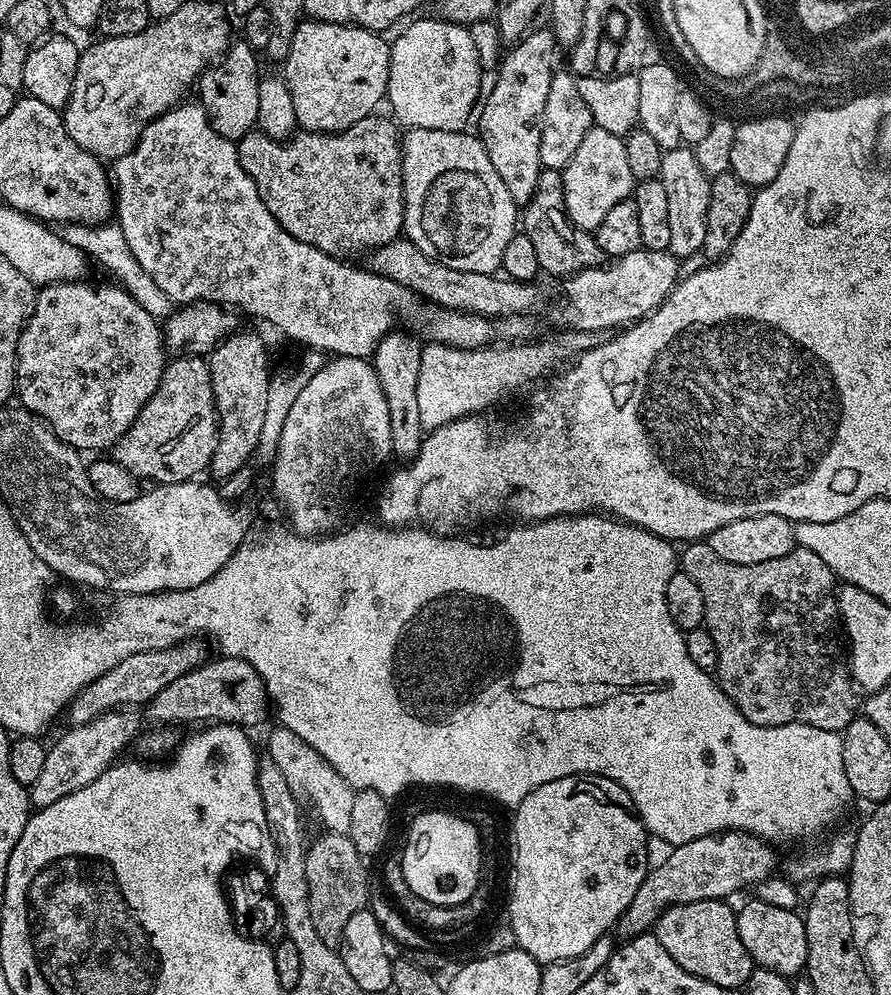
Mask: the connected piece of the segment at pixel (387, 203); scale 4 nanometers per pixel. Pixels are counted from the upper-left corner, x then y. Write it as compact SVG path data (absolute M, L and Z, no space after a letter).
M373 114L354 122L341 132L297 131L286 140L275 140L264 132L253 130L235 141L242 170L250 174L266 210L296 240L320 248L328 256L354 258L374 248L386 246L404 231L404 187L400 165L401 133L387 115Z

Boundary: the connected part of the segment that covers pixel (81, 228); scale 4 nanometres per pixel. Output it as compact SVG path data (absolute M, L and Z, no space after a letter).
M101 222L99 224L68 224L63 229L62 235L64 240L74 246L78 250L82 250L89 261L101 264L112 277L130 293L138 302L138 306L142 306L142 310L146 310L146 314L155 316L157 320L164 322L172 315L174 305L170 294L165 294L158 287L158 282L154 282L154 278L150 278L150 274L146 274L146 270L142 270L142 266L138 266L138 258L134 258L134 250L130 250L130 246L126 243L126 234L122 234L119 223Z

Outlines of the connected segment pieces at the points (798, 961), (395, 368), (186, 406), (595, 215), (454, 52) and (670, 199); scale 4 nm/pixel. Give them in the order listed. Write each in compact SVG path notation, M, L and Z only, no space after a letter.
M755 898L749 900L749 904L738 908L736 921L738 938L742 938L742 946L746 946L746 954L750 954L753 965L774 970L789 978L801 975L808 967L803 915L796 910L782 910L782 906L770 906L770 902L762 902Z
M393 330L376 343L376 351L370 357L372 369L378 374L386 407L390 413L390 442L392 456L400 462L411 461L420 452L426 429L418 411L418 366L422 344L415 335L404 330Z
M180 354L165 363L158 390L149 398L146 406L142 406L138 418L134 418L126 434L122 434L122 438L112 445L110 456L118 462L118 466L126 466L126 470L140 477L141 481L153 485L180 484L184 480L197 479L201 475L199 472L211 465L219 433L220 422L216 419L216 403L207 359L200 354Z
M593 126L578 145L574 158L563 168L564 209L576 228L595 233L608 211L633 195L638 181L630 174L624 137Z
M443 18L435 19L413 19L413 24L396 41L391 41L386 104L392 107L391 115L401 125L404 123L405 129L462 132L469 127L468 119L471 116L473 119L474 109L482 96L478 50L474 50L467 27Z
M691 147L669 148L662 158L660 175L662 186L666 186L667 206L670 213L670 246L668 251L677 258L687 258L701 251L706 242L706 210L710 208L711 179L698 164Z

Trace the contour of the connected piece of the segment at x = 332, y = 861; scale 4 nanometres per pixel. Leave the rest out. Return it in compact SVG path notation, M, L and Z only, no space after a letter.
M343 831L324 832L316 841L307 845L306 854L306 882L310 886L310 918L314 918L314 926L322 942L326 946L336 948L342 938L342 930L346 930L346 921L350 914L365 911L368 900L368 872L364 869L365 857L360 856L355 849L354 842Z

